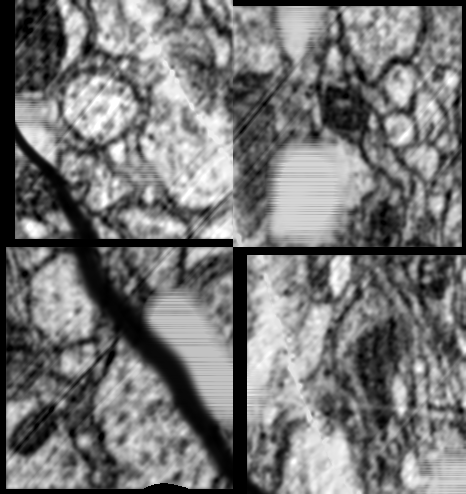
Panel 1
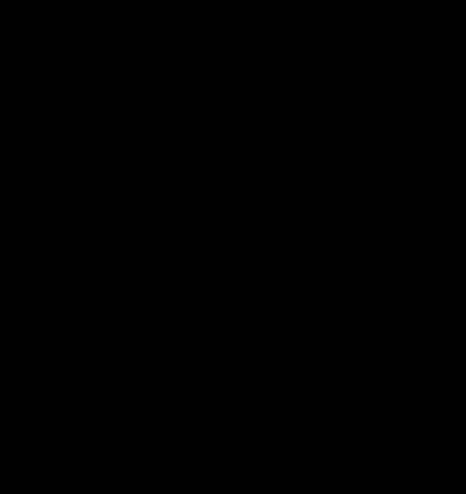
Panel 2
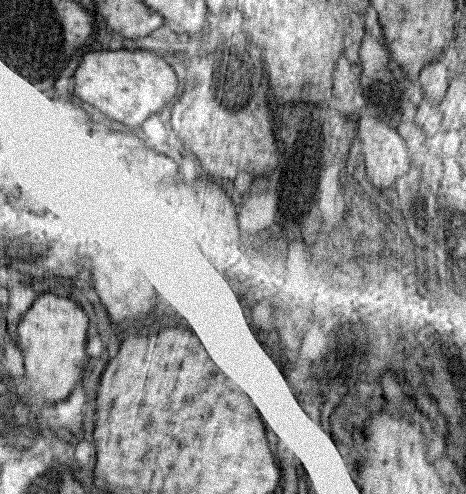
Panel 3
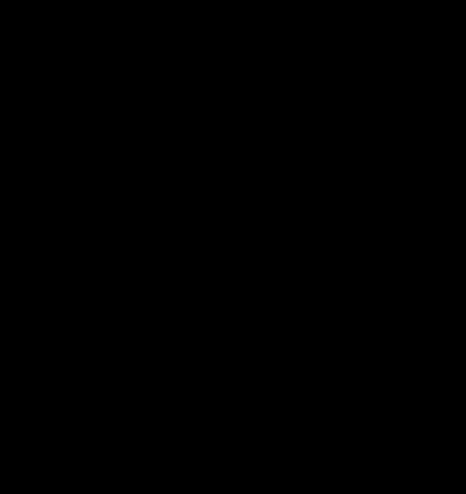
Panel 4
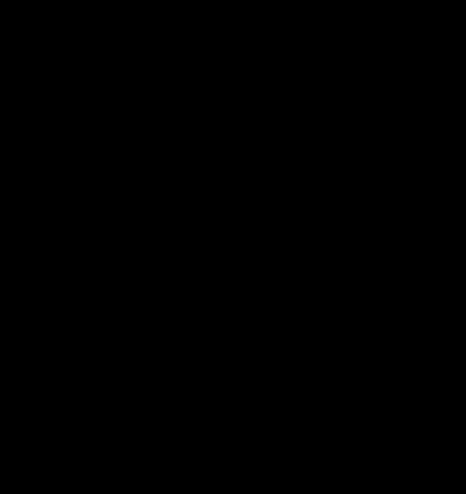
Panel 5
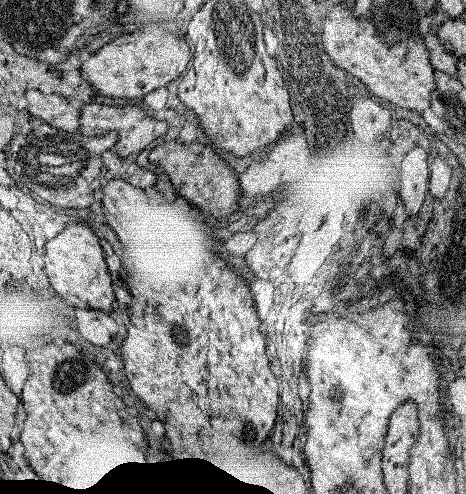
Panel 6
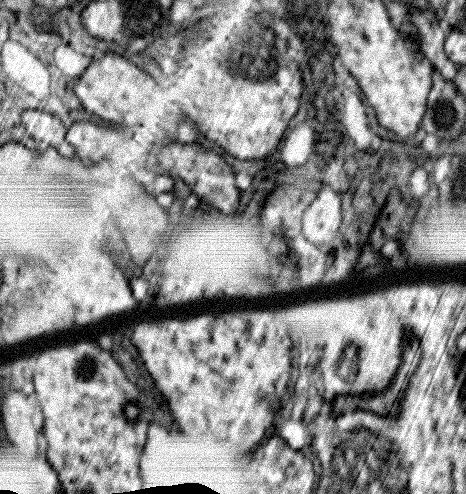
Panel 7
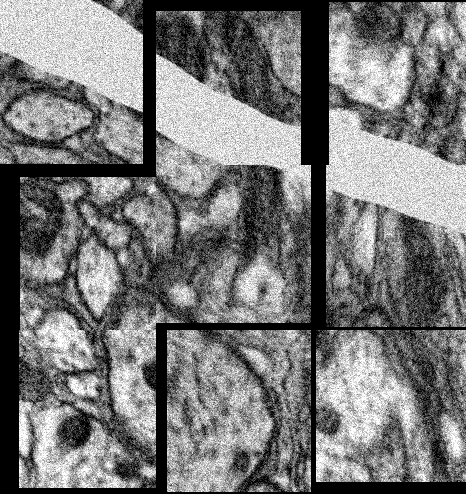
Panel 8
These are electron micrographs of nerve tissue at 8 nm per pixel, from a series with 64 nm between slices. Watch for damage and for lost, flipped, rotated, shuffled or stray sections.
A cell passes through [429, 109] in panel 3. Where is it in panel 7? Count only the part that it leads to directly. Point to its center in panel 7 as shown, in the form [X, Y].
[460, 49]

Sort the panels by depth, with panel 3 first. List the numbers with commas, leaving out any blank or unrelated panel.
3, 1, 6, 8, 7

